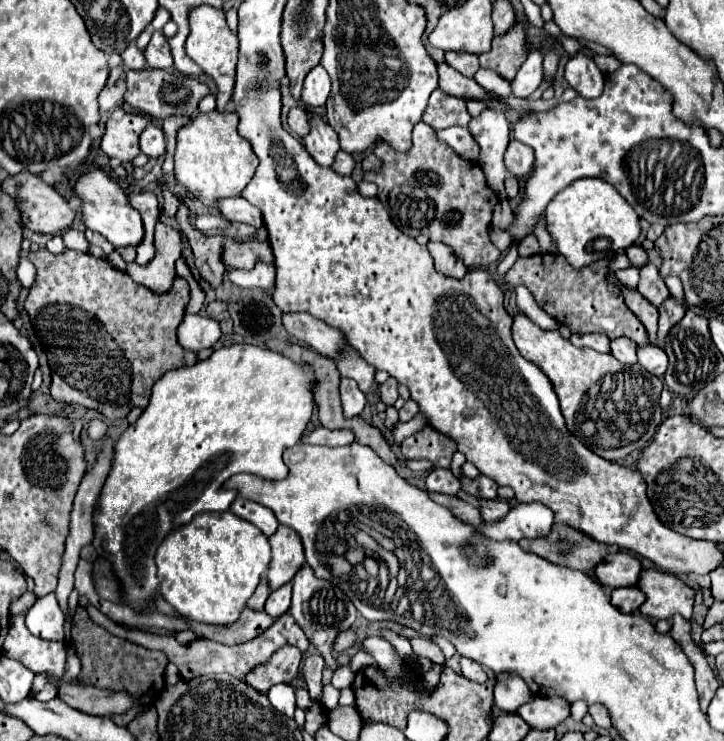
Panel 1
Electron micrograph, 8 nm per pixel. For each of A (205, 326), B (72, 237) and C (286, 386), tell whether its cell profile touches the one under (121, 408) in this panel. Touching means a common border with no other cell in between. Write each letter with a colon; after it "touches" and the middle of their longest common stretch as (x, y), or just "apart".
A: touches (178, 340)
B: touches (78, 250)
C: touches (162, 376)

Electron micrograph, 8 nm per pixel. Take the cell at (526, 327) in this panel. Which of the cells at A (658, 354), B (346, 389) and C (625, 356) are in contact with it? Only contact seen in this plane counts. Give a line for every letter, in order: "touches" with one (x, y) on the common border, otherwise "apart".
A: touches (647, 371)
B: apart
C: touches (620, 362)

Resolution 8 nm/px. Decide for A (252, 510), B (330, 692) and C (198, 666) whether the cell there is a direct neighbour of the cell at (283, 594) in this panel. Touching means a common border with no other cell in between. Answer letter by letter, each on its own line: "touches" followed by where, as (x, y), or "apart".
A: apart
B: apart
C: touches (282, 614)

